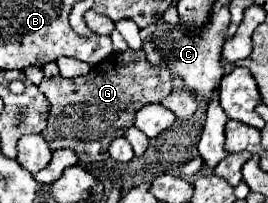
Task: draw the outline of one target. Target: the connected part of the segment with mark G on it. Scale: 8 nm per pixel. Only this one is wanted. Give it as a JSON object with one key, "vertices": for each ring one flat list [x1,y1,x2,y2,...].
{"vertices":[[126,49,124,53,114,53,104,59,84,77,44,77,38,89,50,101,48,125,42,131,50,149,72,149,76,151,80,165,92,165,110,157,108,145,132,127,136,109,144,103,160,103,166,95,170,95,172,73,162,67,148,65,144,51]]}

